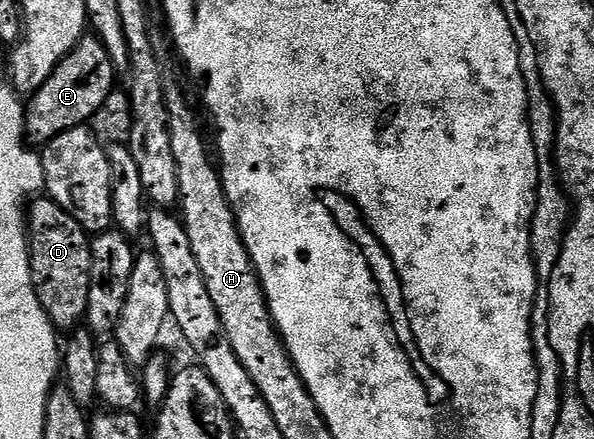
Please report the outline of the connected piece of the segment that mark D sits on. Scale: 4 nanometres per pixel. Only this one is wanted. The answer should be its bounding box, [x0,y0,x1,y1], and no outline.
[26,196,92,332]

